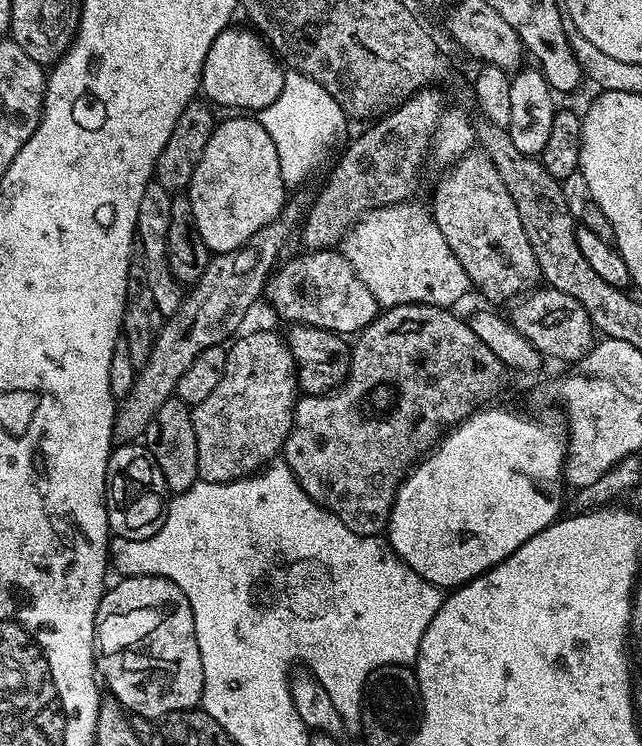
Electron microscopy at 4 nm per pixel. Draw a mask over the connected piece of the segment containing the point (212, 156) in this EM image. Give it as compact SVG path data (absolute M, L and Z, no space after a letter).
M234 114L213 127L195 167L186 197L191 204L194 229L208 251L229 253L280 216L286 199L274 142L259 119Z

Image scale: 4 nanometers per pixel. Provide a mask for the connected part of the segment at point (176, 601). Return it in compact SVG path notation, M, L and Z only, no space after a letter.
M125 576L107 589L98 606L96 622L96 667L101 681L108 683L111 695L129 713L149 716L156 722L174 712L195 709L204 689L202 658L194 634L192 611L178 586L157 576Z

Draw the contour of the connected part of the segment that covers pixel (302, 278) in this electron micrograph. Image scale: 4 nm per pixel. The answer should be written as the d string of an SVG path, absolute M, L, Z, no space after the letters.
M334 250L305 251L303 255L296 256L293 260L286 261L287 259L285 259L266 281L268 304L282 319L288 320L289 325L308 325L333 334L359 333L361 328L376 319L378 305L375 298L370 294L370 290L366 290L363 279L356 276L354 270L350 270L350 266L344 261L343 256Z

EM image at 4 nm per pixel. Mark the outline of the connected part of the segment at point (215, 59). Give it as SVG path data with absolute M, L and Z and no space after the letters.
M229 26L218 34L218 38L214 38L214 42L206 54L206 62L200 75L200 87L203 95L208 95L207 99L213 105L221 104L224 108L234 108L230 110L243 110L245 113L252 114L265 108L270 102L274 102L274 98L278 96L284 85L286 72L281 61L277 59L267 43L255 31L244 28Z

